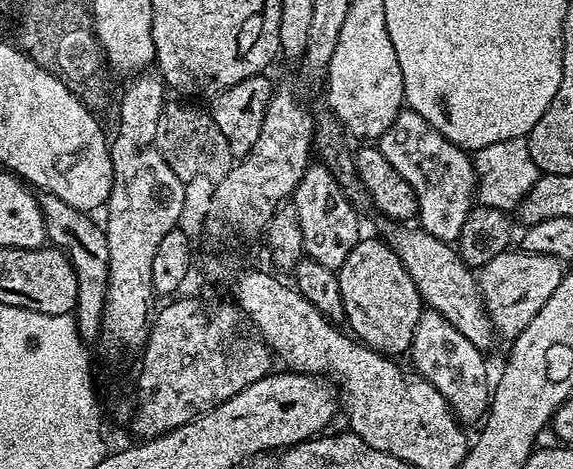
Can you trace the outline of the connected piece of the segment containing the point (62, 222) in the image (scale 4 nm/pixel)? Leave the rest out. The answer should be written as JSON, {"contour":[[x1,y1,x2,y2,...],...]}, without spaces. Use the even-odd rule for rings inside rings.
{"contour":[[42,193,39,198,41,210,45,213,45,232,48,241,56,249,63,251,69,257,69,262,75,268,77,277,77,330,82,339,98,337,101,334,101,317,105,311,107,288,109,287,109,249,104,225,97,222,79,208,71,208,59,196]]}

